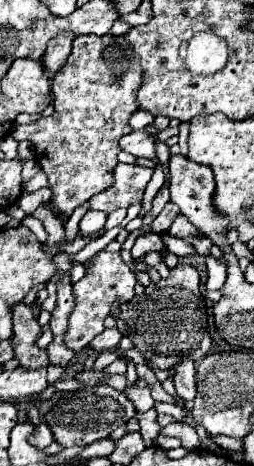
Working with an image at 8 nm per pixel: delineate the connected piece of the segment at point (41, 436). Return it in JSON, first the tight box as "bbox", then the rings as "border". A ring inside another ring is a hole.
{"bbox":[28,422,53,449],"border":[[[41,422],[39,426],[36,426],[31,433],[28,441],[31,445],[44,449],[48,447],[53,441],[53,433],[50,427],[45,423]]]}

